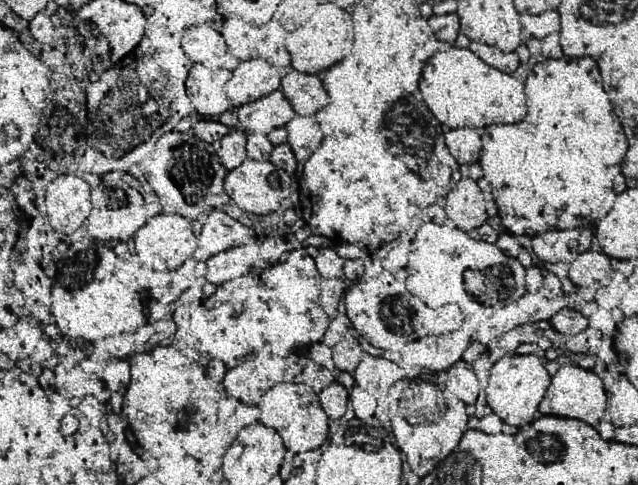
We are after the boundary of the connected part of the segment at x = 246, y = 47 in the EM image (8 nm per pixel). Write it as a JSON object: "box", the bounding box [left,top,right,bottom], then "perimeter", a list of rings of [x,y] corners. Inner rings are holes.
{"box":[222,18,290,70],"perimeter":[[[224,18],[222,34],[230,54],[240,62],[260,58],[276,70],[290,66],[290,54],[284,46],[286,32],[276,20],[256,28],[252,24],[244,24],[238,18]]]}

